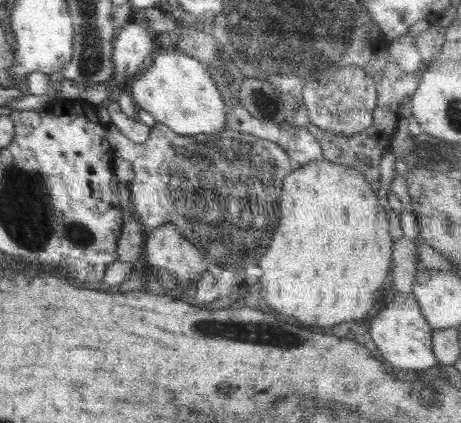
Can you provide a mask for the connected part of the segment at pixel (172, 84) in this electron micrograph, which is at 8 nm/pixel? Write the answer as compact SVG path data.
M173 47L157 49L152 65L132 77L130 93L137 109L148 111L177 134L207 134L226 129L226 106L206 66Z

